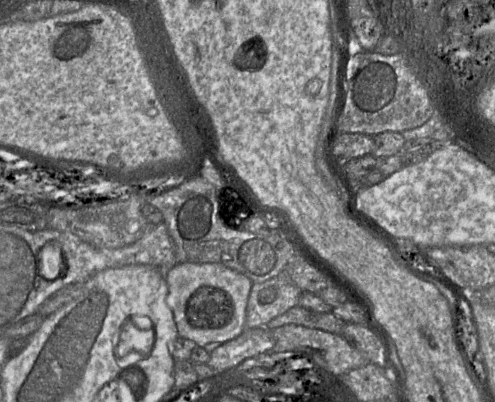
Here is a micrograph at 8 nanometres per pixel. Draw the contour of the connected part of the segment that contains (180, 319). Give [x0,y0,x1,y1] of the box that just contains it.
[164,263,253,347]

